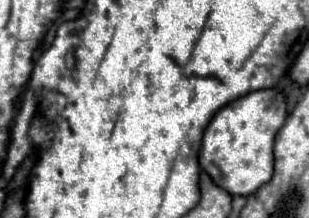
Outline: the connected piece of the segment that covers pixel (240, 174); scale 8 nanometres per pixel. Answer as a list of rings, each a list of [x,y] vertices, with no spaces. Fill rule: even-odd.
[[[277,88],[255,90],[255,92],[249,92],[241,98],[237,98],[235,102],[223,106],[213,116],[213,120],[209,122],[209,126],[203,134],[203,146],[199,152],[201,166],[205,168],[207,174],[211,174],[215,184],[225,188],[231,196],[253,194],[259,186],[263,186],[265,182],[271,180],[271,174],[273,174],[273,140],[275,140],[277,130],[283,126],[285,118],[287,118],[287,96]]]

